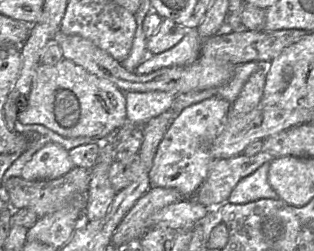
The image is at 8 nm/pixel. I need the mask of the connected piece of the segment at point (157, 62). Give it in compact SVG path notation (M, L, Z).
M196 28L186 29L183 39L176 46L160 54L149 55L134 73L147 75L162 68L191 64L200 57L200 49L204 41Z

